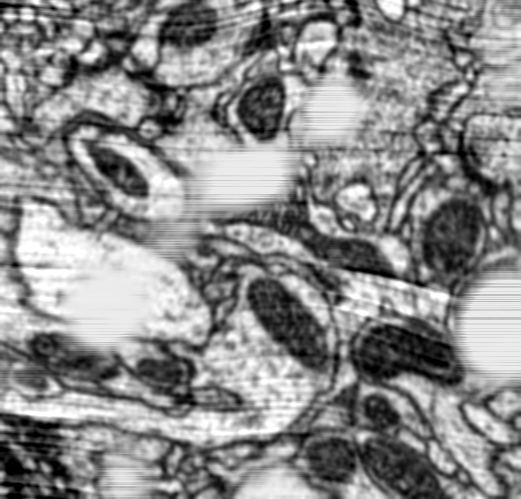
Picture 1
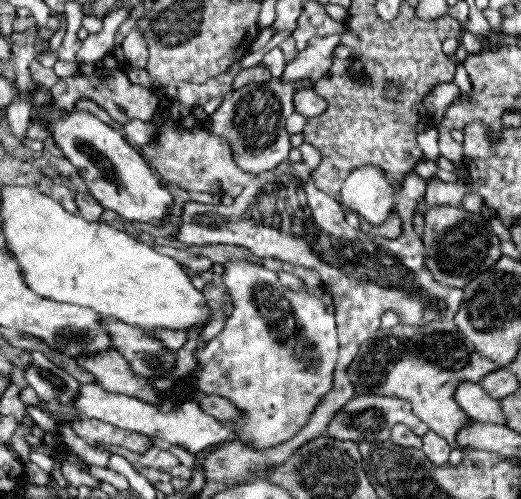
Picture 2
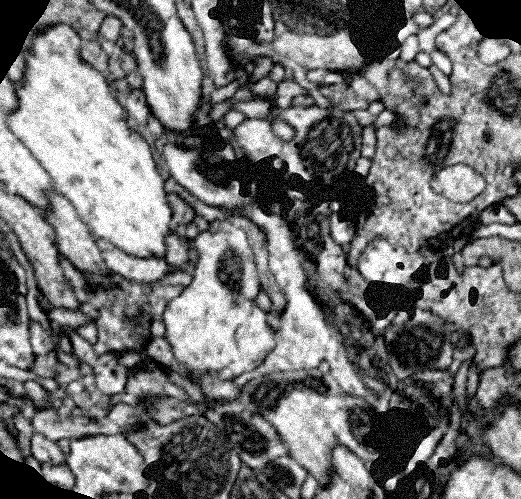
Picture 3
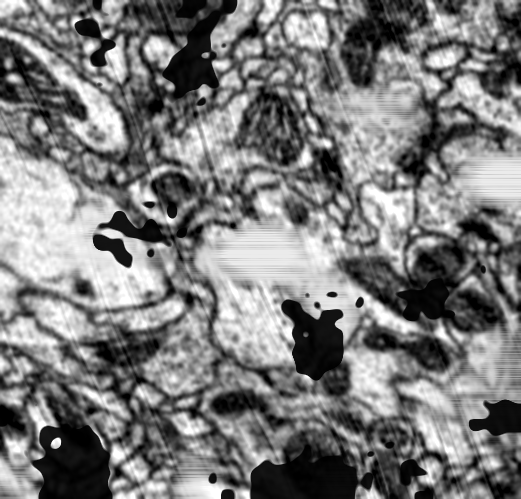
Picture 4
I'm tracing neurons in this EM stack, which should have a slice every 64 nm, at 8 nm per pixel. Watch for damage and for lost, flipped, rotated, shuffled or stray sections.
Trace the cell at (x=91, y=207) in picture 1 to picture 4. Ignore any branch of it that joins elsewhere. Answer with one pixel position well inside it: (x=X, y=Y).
(x=96, y=167)

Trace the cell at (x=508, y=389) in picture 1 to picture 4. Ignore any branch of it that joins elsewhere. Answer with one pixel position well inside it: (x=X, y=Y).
(x=467, y=384)

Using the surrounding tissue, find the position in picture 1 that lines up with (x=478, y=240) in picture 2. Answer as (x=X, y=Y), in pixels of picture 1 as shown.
(x=463, y=228)

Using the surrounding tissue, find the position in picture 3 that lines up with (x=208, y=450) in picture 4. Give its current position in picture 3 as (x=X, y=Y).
(x=108, y=410)

